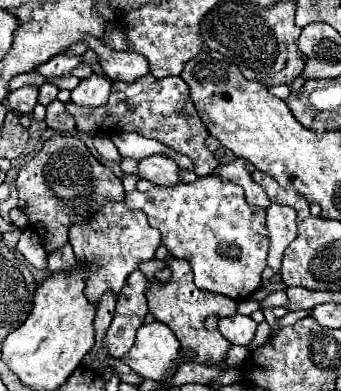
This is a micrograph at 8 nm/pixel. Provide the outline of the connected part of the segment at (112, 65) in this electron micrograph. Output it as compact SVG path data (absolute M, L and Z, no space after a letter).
M86 38L88 46L96 52L98 62L104 70L104 74L110 80L122 80L122 82L132 82L144 74L148 74L148 60L138 54L138 52L118 52L102 44L102 40L96 38Z

